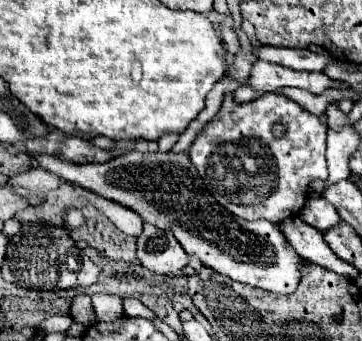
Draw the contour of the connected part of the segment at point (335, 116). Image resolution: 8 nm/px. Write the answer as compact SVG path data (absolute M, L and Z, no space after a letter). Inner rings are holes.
M328 104L326 114L328 114L328 128L330 128L330 130L340 130L340 128L346 124L346 114L342 114L342 112L336 108L336 104Z

